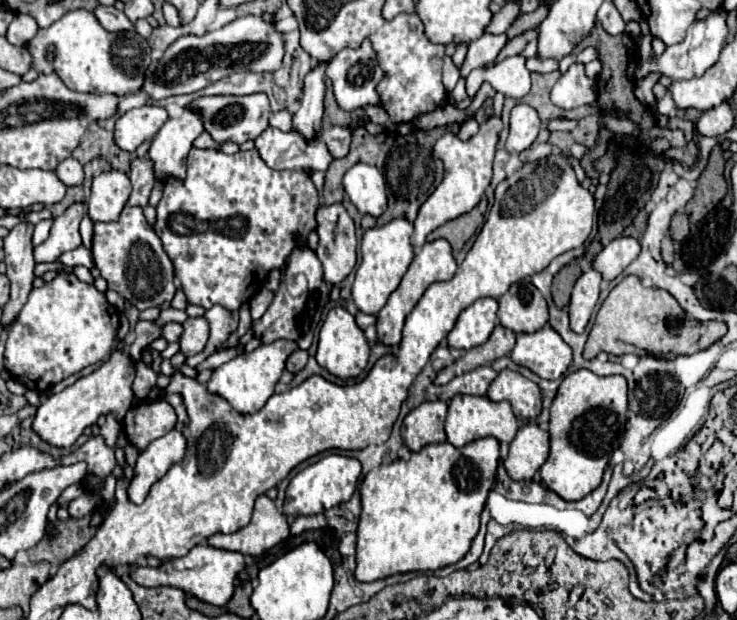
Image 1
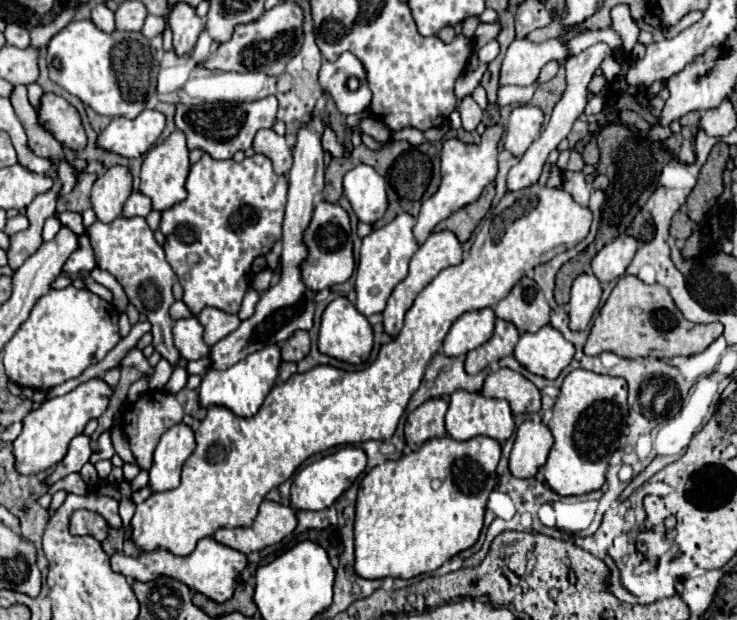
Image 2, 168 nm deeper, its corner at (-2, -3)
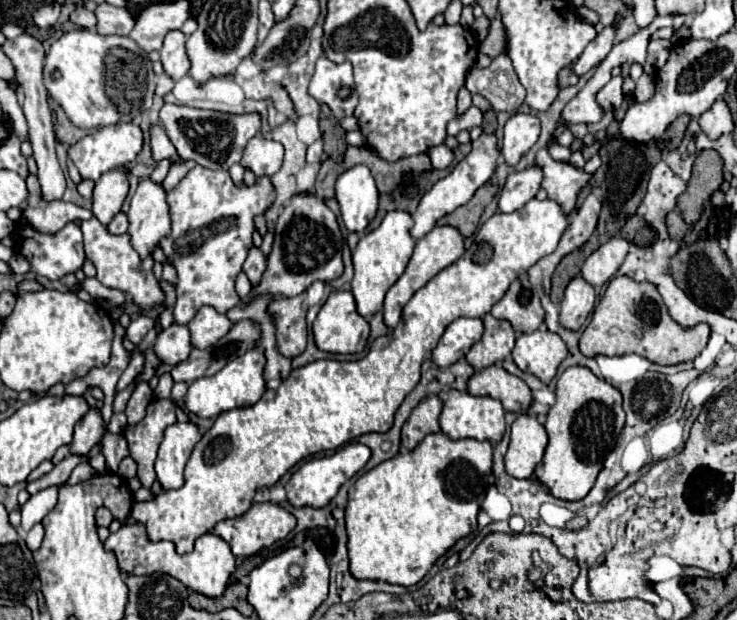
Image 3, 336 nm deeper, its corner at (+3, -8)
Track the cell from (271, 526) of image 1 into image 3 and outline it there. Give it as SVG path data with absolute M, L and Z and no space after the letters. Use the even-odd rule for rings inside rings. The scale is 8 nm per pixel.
M263 502L263 504L253 504L249 508L247 514L239 516L239 518L231 518L231 520L221 520L215 528L213 528L213 534L221 536L229 546L231 546L231 552L235 556L253 556L257 554L261 548L267 548L271 546L273 542L277 540L283 540L291 530L295 528L295 516L289 514L285 508L277 506L277 504L271 504L271 502Z

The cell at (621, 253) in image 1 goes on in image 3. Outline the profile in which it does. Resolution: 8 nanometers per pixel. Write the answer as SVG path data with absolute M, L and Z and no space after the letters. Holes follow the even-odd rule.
M615 236L607 240L585 260L581 268L583 278L595 288L601 288L605 282L609 282L617 274L627 252L629 252L629 242L625 238Z

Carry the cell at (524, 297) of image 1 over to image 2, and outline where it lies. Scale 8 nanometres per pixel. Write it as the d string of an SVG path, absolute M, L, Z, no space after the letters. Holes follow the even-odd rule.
M522 277L512 291L498 301L494 313L504 321L514 323L522 333L534 333L548 323L550 307L538 283L530 277Z

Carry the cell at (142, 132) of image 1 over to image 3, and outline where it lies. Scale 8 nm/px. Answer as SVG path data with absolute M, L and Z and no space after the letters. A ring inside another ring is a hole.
M117 122L113 126L105 126L105 128L97 130L91 136L81 138L77 144L73 144L67 150L67 154L69 154L69 158L73 160L73 164L77 166L79 174L83 178L97 180L103 172L133 162L137 158L137 154L141 152L141 148L143 148L143 132L141 132L141 128L137 124L133 124L133 122Z

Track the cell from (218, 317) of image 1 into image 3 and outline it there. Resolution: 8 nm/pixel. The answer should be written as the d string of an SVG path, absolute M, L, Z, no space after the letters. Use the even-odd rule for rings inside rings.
M203 306L187 326L191 330L191 344L195 348L209 348L231 330L233 322L215 308Z

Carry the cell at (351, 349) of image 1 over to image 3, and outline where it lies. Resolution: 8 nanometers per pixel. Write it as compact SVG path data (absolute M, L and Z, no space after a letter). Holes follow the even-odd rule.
M331 292L327 302L321 306L315 322L313 322L313 336L315 344L323 352L331 354L359 354L363 352L367 338L369 338L369 324L363 316L357 314L355 310L355 300L351 292Z

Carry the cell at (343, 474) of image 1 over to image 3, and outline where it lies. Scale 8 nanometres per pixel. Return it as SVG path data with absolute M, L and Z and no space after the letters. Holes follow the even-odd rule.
M351 442L343 448L339 448L335 454L331 456L323 456L323 458L313 458L307 460L293 476L291 480L285 484L287 490L287 500L291 506L295 508L303 508L303 506L311 506L311 508L323 508L329 504L331 498L335 498L337 490L341 488L341 484L345 484L353 474L357 474L369 460L371 452L367 446L359 444L359 442Z

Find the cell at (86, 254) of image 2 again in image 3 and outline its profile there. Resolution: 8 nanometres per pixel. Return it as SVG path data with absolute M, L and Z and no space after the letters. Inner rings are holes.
M69 222L67 226L63 226L59 232L55 232L53 236L49 234L39 234L35 228L31 226L23 226L17 230L15 234L15 246L19 248L19 252L29 260L31 268L35 274L45 276L49 280L59 280L67 274L73 274L77 270L81 270L83 262L85 262L85 252L83 252L83 238L81 238L81 230L77 224Z

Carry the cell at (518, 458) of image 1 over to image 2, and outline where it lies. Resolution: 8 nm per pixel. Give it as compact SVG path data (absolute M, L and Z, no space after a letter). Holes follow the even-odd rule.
M526 419L518 431L510 453L510 471L514 477L528 479L546 463L552 447L552 433L540 419Z

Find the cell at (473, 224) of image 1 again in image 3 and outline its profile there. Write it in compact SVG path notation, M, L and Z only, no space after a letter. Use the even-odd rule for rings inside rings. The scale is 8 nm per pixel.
M493 182L483 184L467 204L463 204L455 212L443 216L437 222L437 226L453 226L453 228L457 228L461 232L461 236L465 236L465 238L473 236L485 206L493 200L495 194L497 194L497 186Z

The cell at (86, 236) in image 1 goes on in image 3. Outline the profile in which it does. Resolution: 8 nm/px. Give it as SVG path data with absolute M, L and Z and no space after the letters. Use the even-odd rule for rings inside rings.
M35 174L27 176L27 188L29 188L29 200L25 206L25 218L29 224L43 232L43 234L55 234L65 224L76 219L89 220L93 216L91 210L78 207L69 202L39 202L39 182Z

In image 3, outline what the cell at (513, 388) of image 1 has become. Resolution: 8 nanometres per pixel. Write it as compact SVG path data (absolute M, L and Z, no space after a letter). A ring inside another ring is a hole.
M489 366L483 372L475 372L469 378L467 392L473 396L495 398L507 412L517 414L525 414L533 402L529 386L501 366Z

